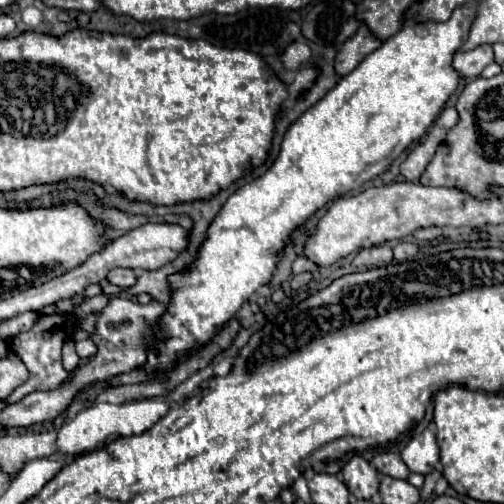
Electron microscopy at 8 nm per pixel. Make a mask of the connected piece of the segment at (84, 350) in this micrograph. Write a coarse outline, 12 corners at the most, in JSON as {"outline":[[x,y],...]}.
{"outline":[[92,338],[76,342],[80,358],[92,358],[96,344]]}

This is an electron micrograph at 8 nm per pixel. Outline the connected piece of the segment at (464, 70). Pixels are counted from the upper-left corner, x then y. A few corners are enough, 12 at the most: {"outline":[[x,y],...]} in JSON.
{"outline":[[490,44],[458,52],[452,66],[462,78],[474,80],[494,62]]}

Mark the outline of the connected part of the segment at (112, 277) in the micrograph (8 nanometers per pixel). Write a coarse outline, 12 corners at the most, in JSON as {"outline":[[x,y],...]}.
{"outline":[[130,268],[110,270],[108,280],[126,288],[136,284]]}

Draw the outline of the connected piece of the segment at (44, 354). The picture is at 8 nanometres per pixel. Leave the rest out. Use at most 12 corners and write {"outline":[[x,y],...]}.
{"outline":[[42,314],[10,340],[30,378],[6,398],[20,402],[68,378],[64,314]]}

